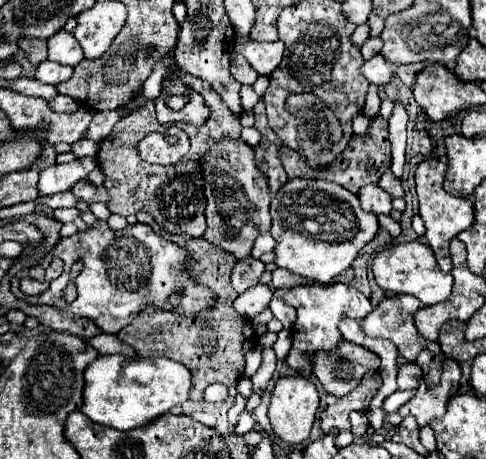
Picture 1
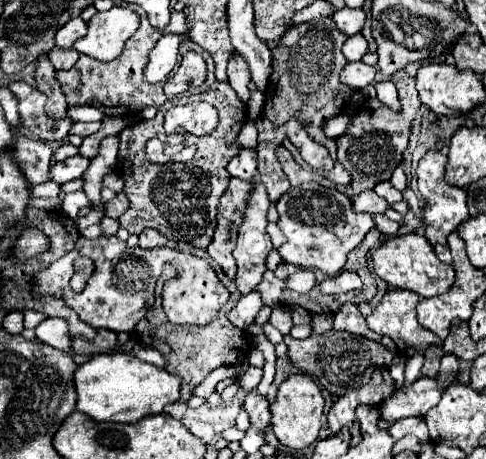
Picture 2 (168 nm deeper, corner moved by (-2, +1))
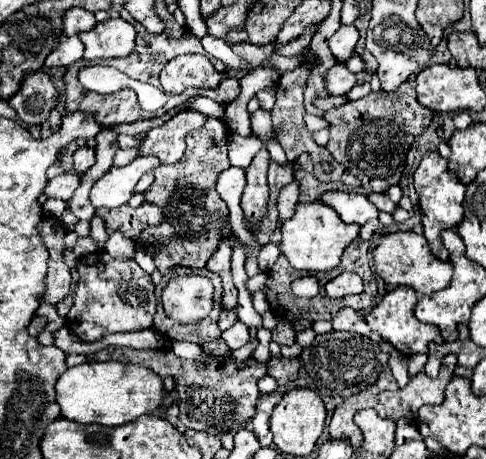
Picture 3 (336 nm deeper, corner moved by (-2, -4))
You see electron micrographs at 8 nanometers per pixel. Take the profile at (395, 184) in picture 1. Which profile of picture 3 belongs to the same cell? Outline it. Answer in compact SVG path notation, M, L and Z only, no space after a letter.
M370 194L368 200L370 200L380 212L394 212L394 208L396 208L396 206L386 198L386 194Z

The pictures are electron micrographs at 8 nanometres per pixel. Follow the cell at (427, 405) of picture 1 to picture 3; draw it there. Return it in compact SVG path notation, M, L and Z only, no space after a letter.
M448 354L442 360L442 368L438 378L428 378L424 372L410 378L410 382L396 392L382 392L378 396L376 412L384 418L408 418L416 420L420 406L424 404L440 404L444 400L444 388L454 376L456 356Z

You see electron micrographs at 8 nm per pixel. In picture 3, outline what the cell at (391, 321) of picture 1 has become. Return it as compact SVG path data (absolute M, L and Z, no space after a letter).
M394 288L390 290L382 300L380 304L376 304L368 314L366 314L366 322L368 326L378 332L382 336L382 340L386 340L388 344L392 344L398 352L406 354L406 356L412 356L412 354L426 354L428 352L428 344L430 342L438 342L442 344L442 336L440 336L440 330L434 326L434 324L424 324L420 322L416 316L414 316L414 306L418 302L418 296L416 292L412 292L412 288Z

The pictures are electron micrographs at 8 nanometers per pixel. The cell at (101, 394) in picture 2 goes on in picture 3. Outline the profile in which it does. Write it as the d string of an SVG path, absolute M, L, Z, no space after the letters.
M84 362L68 368L56 382L56 402L62 416L78 424L122 426L142 414L154 412L162 406L164 396L166 392L160 376L144 366L124 362Z

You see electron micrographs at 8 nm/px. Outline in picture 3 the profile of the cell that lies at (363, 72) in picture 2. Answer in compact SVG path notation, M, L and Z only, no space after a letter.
M334 64L334 66L326 72L324 82L326 82L328 94L344 96L344 94L356 84L356 76L354 76L344 64Z

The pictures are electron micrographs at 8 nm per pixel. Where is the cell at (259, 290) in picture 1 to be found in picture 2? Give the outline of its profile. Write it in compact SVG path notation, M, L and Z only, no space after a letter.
M250 291L248 295L242 295L240 297L240 301L236 303L236 307L228 313L228 319L230 319L230 323L234 323L238 329L246 329L252 321L254 321L254 317L256 317L256 313L262 309L262 297L260 297L260 293L258 291Z

